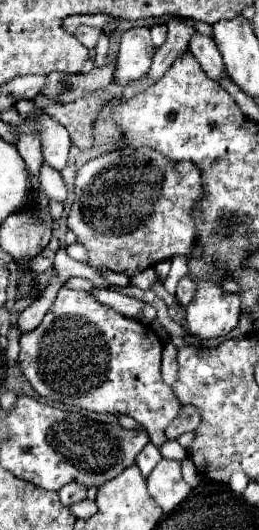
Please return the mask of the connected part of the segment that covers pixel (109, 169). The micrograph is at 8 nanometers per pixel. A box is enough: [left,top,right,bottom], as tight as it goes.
[67,147,201,275]

